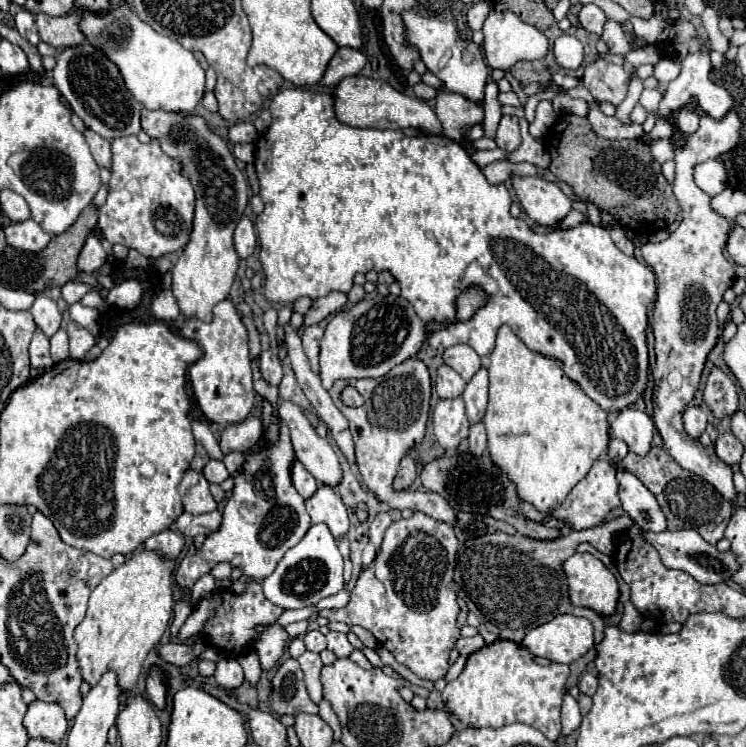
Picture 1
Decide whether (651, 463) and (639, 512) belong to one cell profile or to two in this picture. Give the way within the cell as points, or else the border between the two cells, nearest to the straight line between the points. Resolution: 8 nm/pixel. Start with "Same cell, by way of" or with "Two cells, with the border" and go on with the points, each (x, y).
Two cells, with the border (618, 466), (635, 475), (655, 496), (661, 511), (663, 511), (666, 517), (666, 530)

